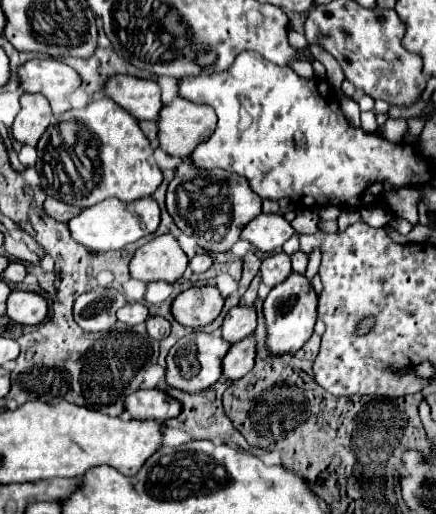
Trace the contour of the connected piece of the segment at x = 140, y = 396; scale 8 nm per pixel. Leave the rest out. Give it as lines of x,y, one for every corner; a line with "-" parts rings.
141,389
125,399
125,411
131,415
131,419
153,419
163,423
181,413
181,403
157,389

